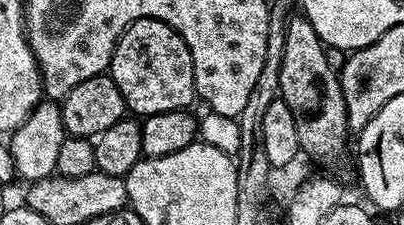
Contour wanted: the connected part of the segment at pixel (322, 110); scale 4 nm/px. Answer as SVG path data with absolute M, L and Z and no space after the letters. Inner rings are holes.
M293 16L288 20L286 48L282 48L278 98L286 104L286 108L290 108L290 112L294 112L298 144L305 155L309 154L324 166L332 166L343 160L344 149L350 146L350 142L347 142L350 123L344 107L340 76L326 60L326 47L318 32L314 32L314 24L303 16Z

